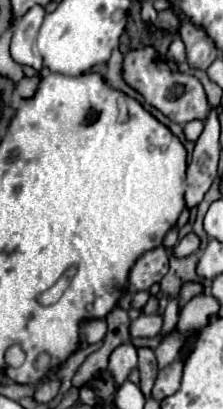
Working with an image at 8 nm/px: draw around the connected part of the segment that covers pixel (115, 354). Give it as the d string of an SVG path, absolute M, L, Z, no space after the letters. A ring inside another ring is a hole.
M124 343L120 347L116 347L110 355L110 363L108 363L108 371L112 373L116 385L122 385L128 379L128 373L138 365L138 355L136 355L136 347L132 343Z

